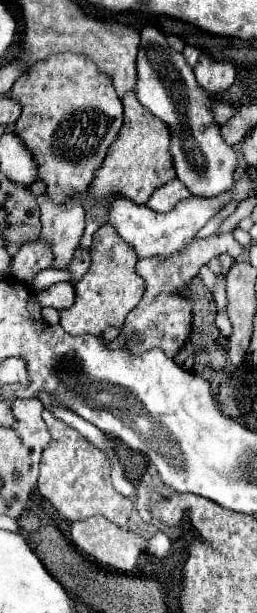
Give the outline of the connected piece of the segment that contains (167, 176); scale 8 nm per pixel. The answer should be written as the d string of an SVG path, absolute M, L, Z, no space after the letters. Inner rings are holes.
M127 93L127 97L123 97L123 107L125 123L119 131L119 137L107 151L101 169L91 181L89 199L107 199L111 197L111 193L117 193L135 203L145 203L147 197L151 197L151 193L155 191L155 187L175 179L175 169L169 153L171 135L167 125L163 125L163 121L159 121L149 109L145 109L137 101L135 93Z

